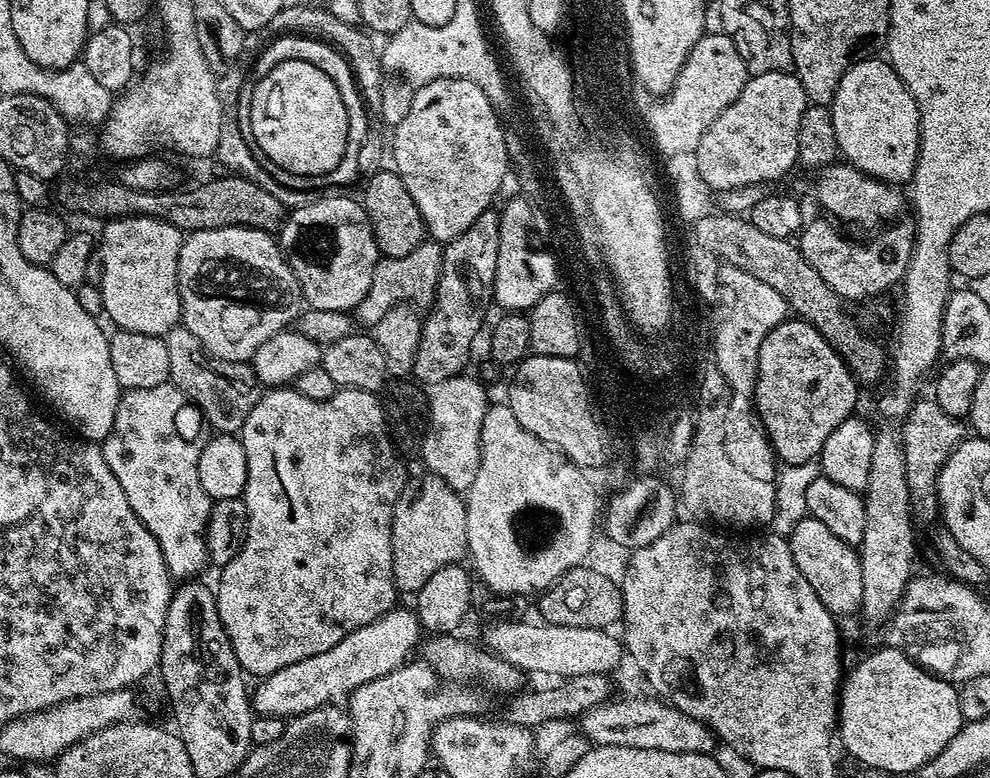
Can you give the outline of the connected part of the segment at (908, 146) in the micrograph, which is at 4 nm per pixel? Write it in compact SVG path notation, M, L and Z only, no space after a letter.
M869 58L852 64L842 74L830 107L839 155L847 163L885 184L904 186L911 181L920 156L920 115L910 90L887 59Z

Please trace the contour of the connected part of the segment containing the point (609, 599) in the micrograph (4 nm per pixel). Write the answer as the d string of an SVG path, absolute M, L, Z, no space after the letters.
M577 566L562 574L544 592L539 593L539 619L554 626L582 626L583 628L611 629L622 620L622 588L604 572L596 568Z

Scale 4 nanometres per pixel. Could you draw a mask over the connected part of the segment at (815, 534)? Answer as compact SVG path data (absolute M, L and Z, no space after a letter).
M812 515L805 516L802 522L798 522L798 526L794 526L791 536L787 537L787 542L794 554L794 562L798 562L798 570L802 570L802 578L806 578L810 586L814 586L814 594L818 594L826 610L830 610L837 618L843 618L859 609L862 602L862 562L859 551L853 545L838 538L829 527L824 526Z

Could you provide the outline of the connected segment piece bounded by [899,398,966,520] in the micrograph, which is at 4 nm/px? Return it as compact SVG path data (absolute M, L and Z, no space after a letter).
M920 398L904 417L899 434L906 454L906 472L912 495L913 513L919 519L920 516L924 520L937 519L936 480L940 476L940 471L944 469L944 464L948 461L948 455L966 439L965 421L961 417L946 414L946 410L942 410L942 406L938 406L935 399Z

